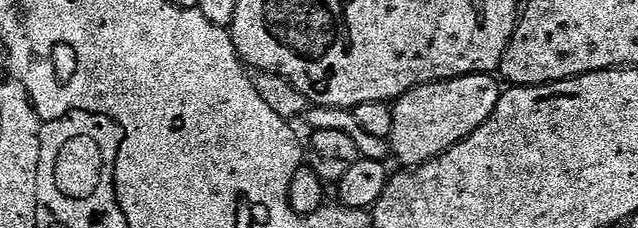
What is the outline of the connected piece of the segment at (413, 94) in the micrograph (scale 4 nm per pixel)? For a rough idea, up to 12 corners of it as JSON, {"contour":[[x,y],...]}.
{"contour":[[489,73],[392,104],[392,158],[422,167],[471,137],[503,87]]}

